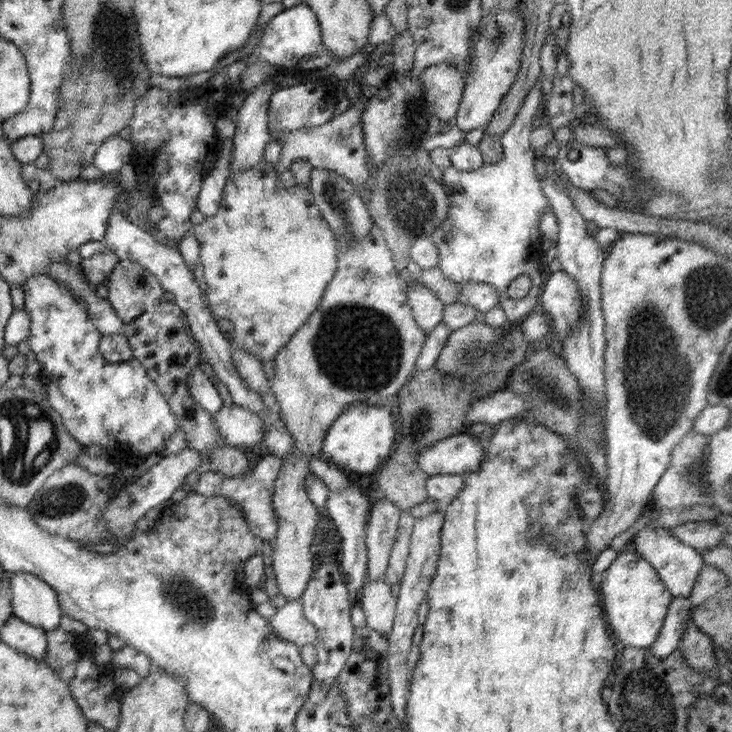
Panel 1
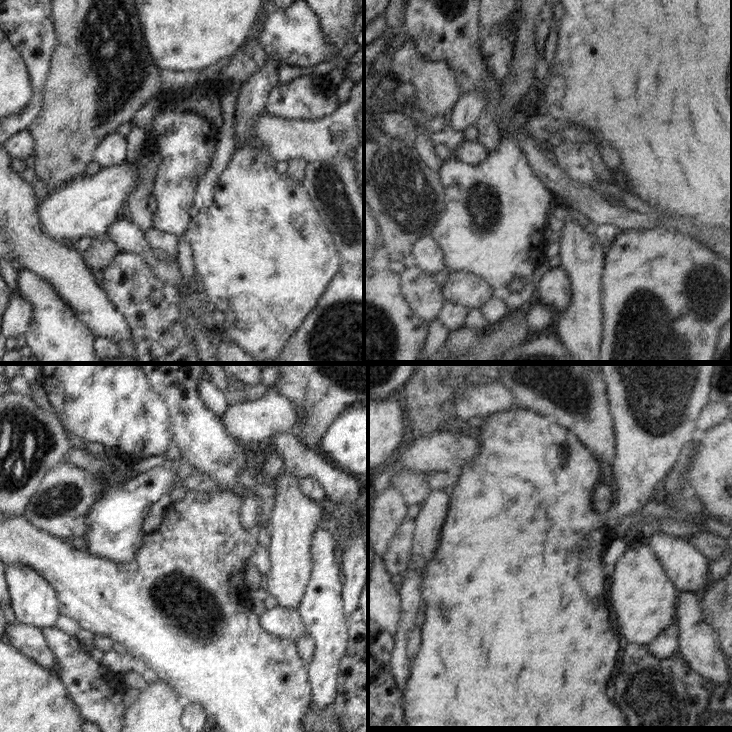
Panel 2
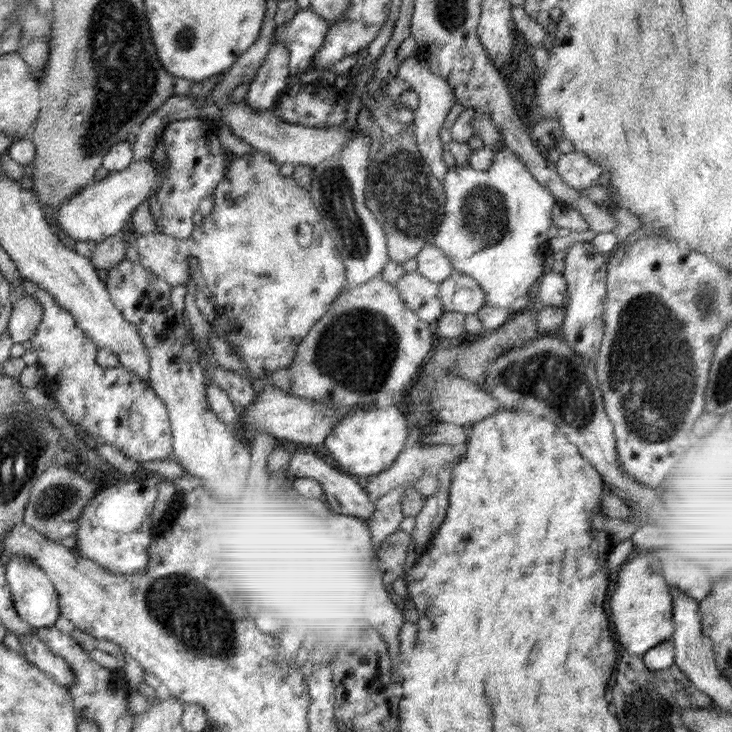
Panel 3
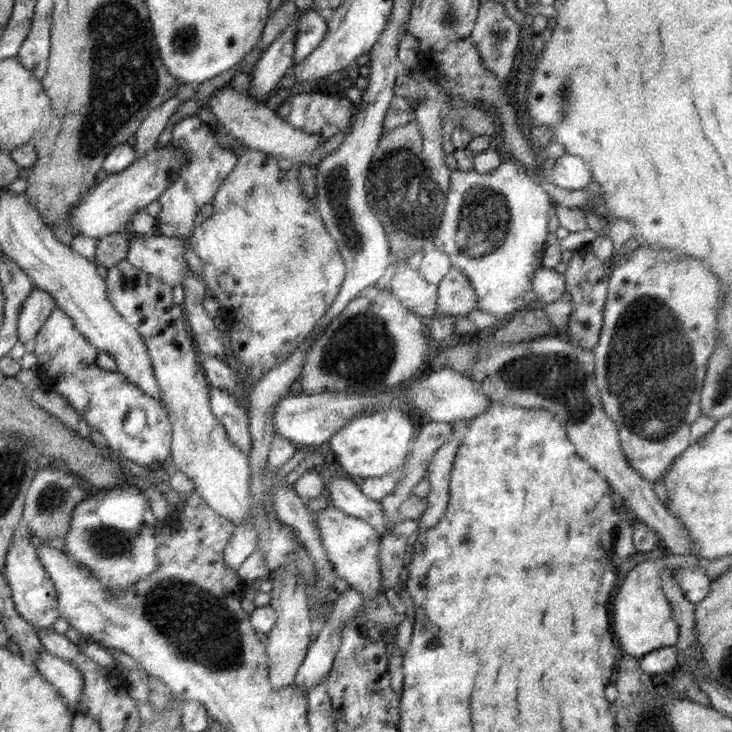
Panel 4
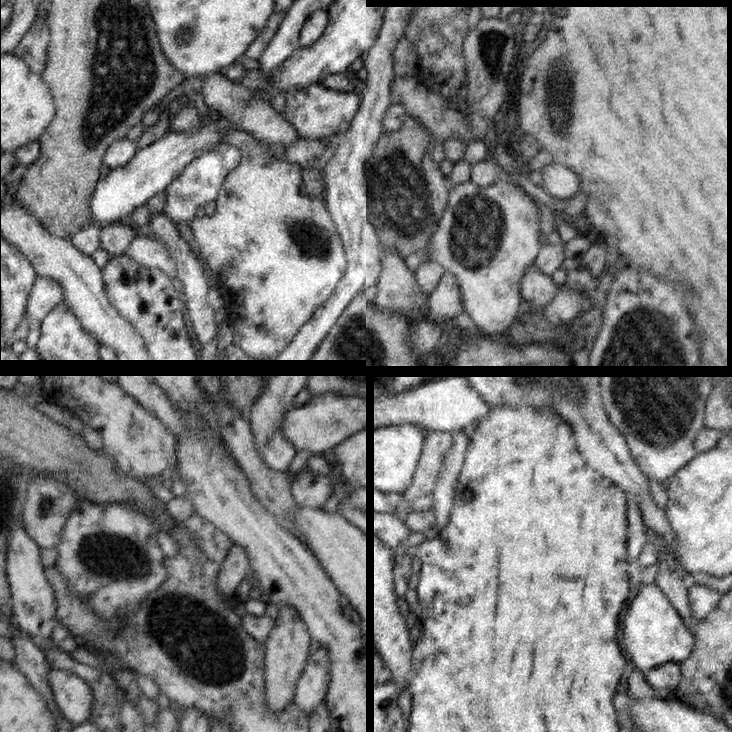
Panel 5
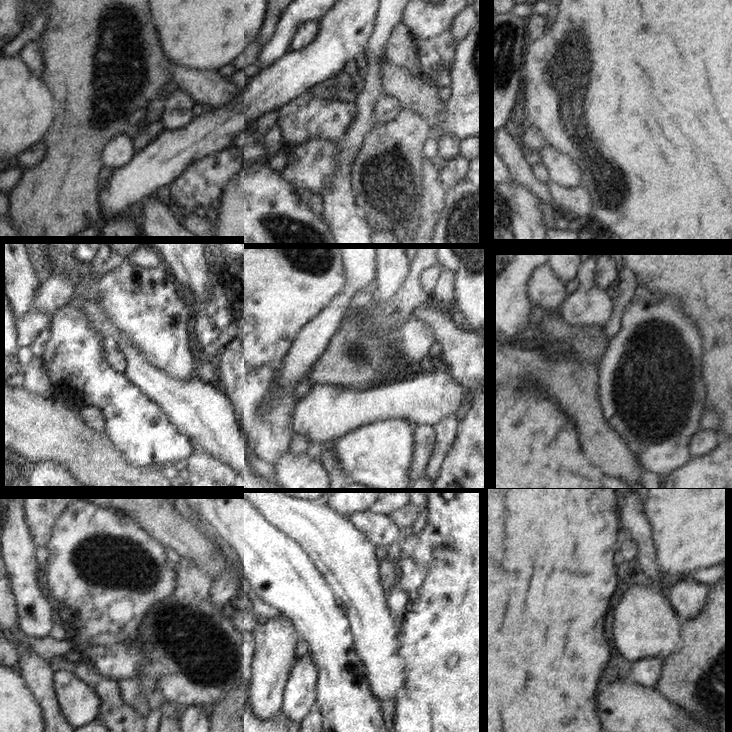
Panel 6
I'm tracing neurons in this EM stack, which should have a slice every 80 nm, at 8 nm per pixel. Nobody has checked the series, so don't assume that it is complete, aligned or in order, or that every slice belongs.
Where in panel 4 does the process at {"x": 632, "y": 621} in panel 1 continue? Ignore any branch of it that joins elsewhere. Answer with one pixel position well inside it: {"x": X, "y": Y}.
{"x": 643, "y": 620}

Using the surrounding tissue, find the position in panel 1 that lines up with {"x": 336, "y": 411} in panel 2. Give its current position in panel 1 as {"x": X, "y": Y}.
{"x": 337, "y": 412}

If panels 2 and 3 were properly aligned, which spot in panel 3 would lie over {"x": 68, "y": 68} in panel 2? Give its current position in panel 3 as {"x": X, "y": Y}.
{"x": 72, "y": 74}

